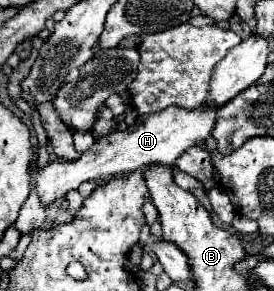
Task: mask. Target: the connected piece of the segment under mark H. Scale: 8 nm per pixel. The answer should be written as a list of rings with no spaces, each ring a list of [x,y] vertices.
[[[168,107],[164,111],[138,117],[126,131],[114,131],[108,137],[98,139],[86,153],[82,153],[78,161],[54,161],[42,169],[36,167],[36,189],[42,205],[50,205],[68,191],[78,189],[84,181],[96,179],[96,183],[102,185],[120,173],[146,169],[150,165],[172,165],[188,147],[204,141],[212,133],[214,119],[214,107],[198,107],[194,111]]]

